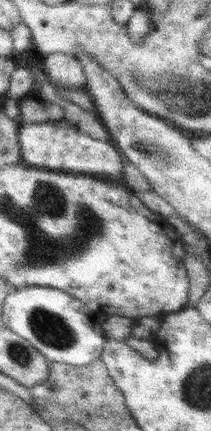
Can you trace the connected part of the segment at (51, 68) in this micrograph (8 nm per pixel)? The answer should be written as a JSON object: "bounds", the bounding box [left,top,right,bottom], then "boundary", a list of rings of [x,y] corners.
{"bounds":[43,52,87,91],"boundary":[[[65,52],[50,53],[44,57],[43,69],[53,85],[86,91],[87,78],[75,55]]]}

